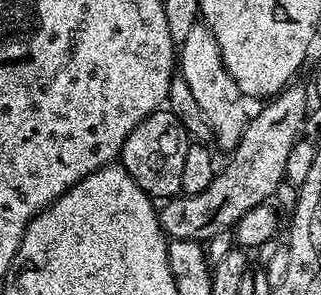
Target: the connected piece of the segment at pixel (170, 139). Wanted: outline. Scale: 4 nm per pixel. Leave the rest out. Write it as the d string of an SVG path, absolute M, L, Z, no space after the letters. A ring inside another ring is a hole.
M160 107L151 113L125 139L121 164L126 173L131 176L152 199L170 199L183 188L181 175L185 168L185 151L193 144L192 138L187 133L177 116L167 107Z

